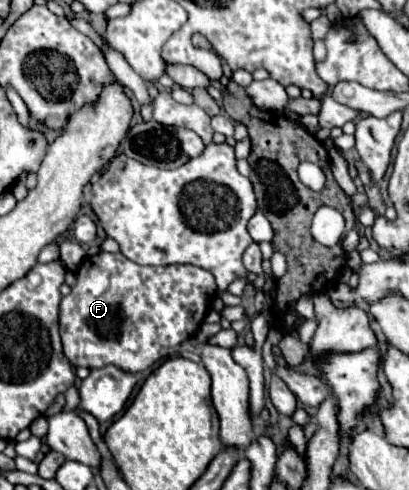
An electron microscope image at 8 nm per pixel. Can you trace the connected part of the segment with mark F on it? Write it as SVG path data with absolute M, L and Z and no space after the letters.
M106 251L86 257L76 269L76 285L60 303L64 353L74 367L114 365L128 373L142 373L158 359L172 357L178 345L198 331L212 293L216 293L214 275L196 265L144 267L122 253Z

